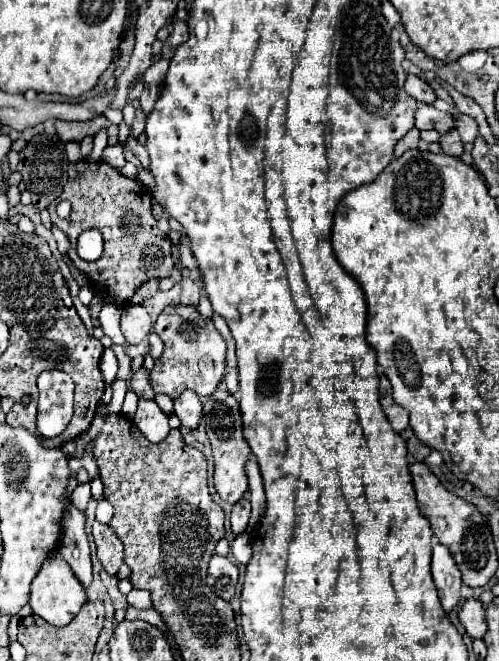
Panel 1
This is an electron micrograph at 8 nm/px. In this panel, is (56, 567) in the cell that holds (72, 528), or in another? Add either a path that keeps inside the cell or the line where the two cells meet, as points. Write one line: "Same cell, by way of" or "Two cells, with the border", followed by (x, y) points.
Two cells, with the border (58, 550), (73, 570), (79, 583), (86, 588)

